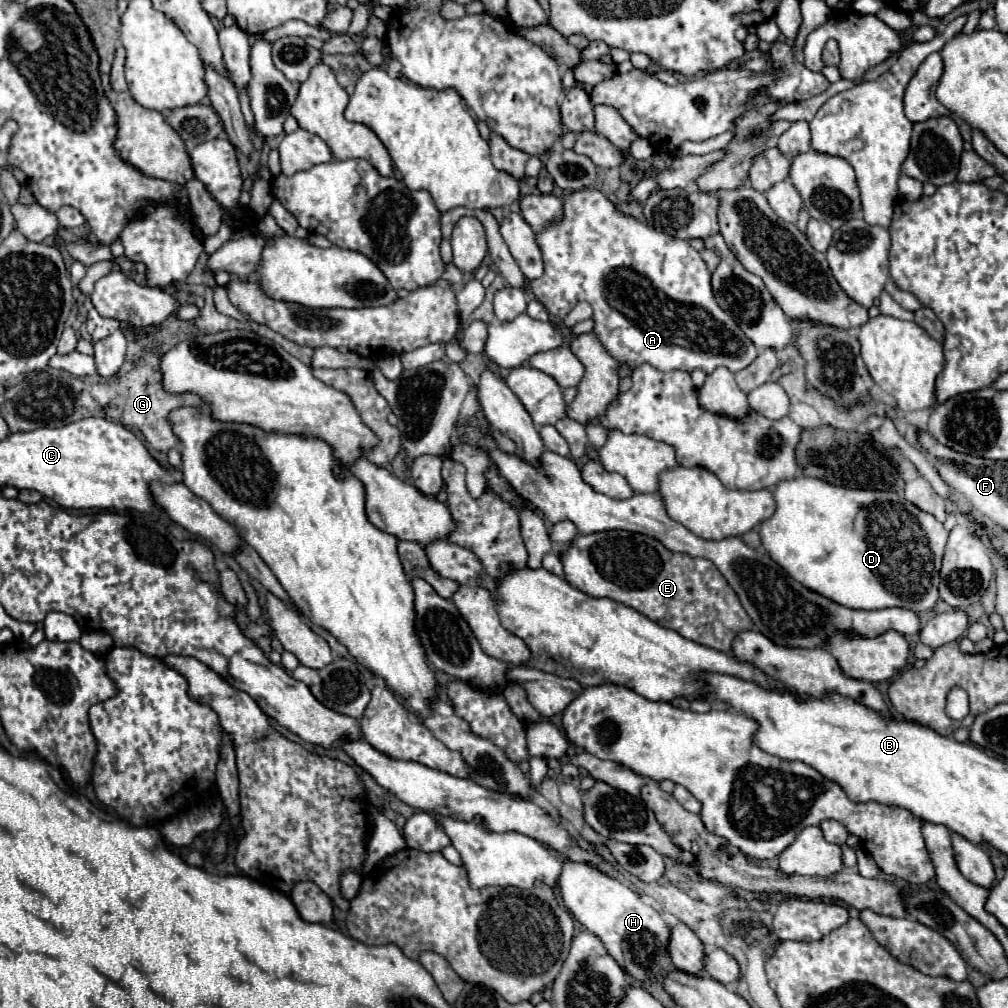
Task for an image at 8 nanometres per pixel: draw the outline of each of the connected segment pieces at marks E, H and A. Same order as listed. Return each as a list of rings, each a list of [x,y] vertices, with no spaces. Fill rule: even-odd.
[[[628,531],[576,535],[560,547],[558,557],[564,565],[566,581],[576,589],[628,605],[704,647],[728,653],[734,635],[742,629],[752,629],[752,619],[740,605],[738,595],[712,561],[674,553],[654,537]]]
[[[564,861],[564,871],[558,879],[560,895],[564,907],[600,941],[606,945],[608,953],[618,961],[618,965],[634,975],[636,979],[662,979],[674,965],[666,953],[668,943],[668,925],[662,917],[646,905],[638,893],[634,893],[628,885],[602,873],[590,863]]]
[[[582,189],[582,191],[574,191],[572,195],[564,197],[564,219],[558,221],[558,223],[552,223],[544,229],[544,233],[536,235],[536,241],[538,241],[538,247],[542,249],[542,259],[544,259],[544,275],[540,279],[534,279],[528,283],[528,287],[532,289],[532,293],[544,303],[544,307],[554,315],[554,317],[566,317],[578,301],[588,301],[594,309],[594,333],[600,337],[602,345],[606,347],[606,351],[610,355],[614,355],[620,363],[628,363],[630,367],[636,367],[640,363],[650,363],[654,365],[656,369],[660,371],[672,371],[672,369],[682,369],[682,371],[694,371],[694,369],[702,369],[704,373],[712,373],[716,367],[724,365],[728,367],[732,373],[748,367],[758,351],[754,347],[754,343],[744,335],[744,331],[738,327],[738,323],[728,315],[724,313],[714,295],[712,295],[712,287],[710,287],[710,271],[706,267],[706,263],[702,261],[702,257],[698,255],[696,249],[692,249],[688,245],[688,241],[682,241],[678,237],[670,237],[670,235],[664,235],[664,233],[658,233],[656,229],[636,221],[634,217],[626,217],[622,213],[618,213],[614,209],[614,205],[598,191],[598,189]]]

